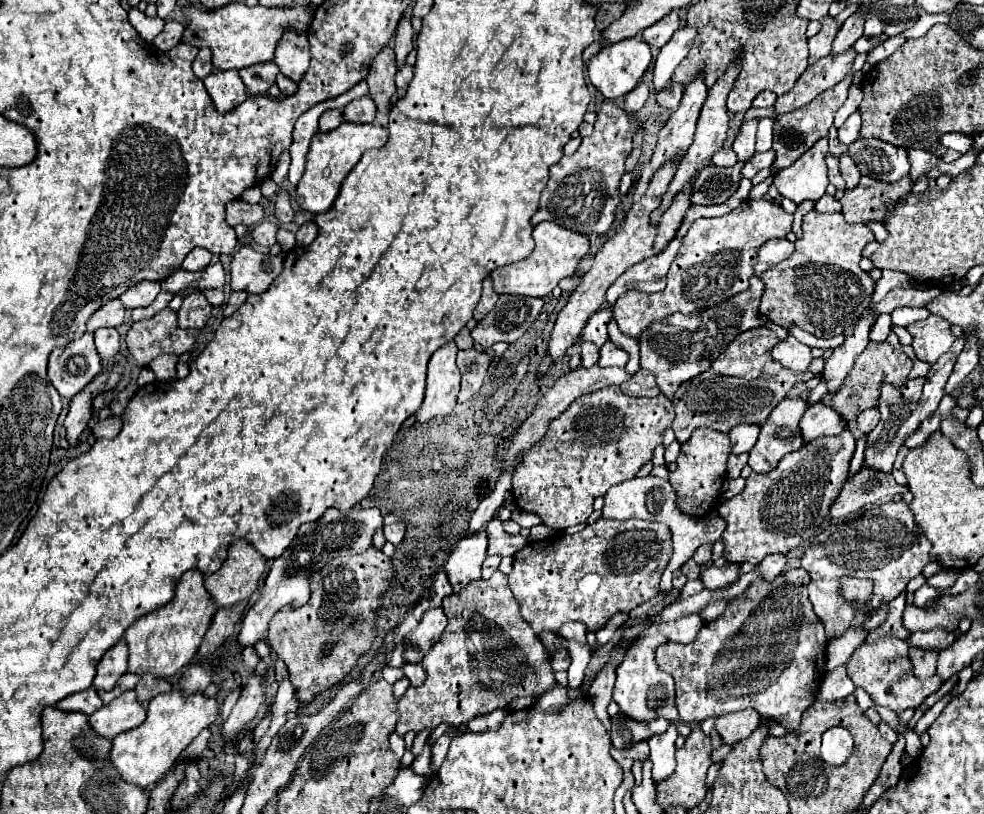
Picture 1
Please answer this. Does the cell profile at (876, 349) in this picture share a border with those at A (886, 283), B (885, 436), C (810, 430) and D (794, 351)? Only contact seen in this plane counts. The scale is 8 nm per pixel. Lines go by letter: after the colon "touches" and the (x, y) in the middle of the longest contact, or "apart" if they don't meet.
A: apart
B: touches (880, 391)
C: touches (835, 410)
D: apart

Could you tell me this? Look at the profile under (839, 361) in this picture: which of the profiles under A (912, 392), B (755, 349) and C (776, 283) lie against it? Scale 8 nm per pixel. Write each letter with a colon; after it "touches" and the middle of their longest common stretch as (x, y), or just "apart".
A: apart
B: apart
C: touches (862, 314)

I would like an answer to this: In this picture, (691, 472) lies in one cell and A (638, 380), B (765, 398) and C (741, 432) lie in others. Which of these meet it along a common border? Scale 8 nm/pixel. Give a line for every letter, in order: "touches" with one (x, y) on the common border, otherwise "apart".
A: apart
B: touches (707, 428)
C: touches (730, 442)

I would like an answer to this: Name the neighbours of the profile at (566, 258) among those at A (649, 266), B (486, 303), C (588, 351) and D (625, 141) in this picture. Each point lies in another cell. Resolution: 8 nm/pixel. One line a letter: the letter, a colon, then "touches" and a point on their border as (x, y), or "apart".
A: apart
B: touches (493, 285)
C: apart
D: touches (562, 226)

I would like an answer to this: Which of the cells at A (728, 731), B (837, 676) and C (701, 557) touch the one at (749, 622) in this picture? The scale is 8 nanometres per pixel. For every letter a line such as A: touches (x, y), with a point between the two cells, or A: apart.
A: touches (742, 709)
B: touches (820, 684)
C: apart

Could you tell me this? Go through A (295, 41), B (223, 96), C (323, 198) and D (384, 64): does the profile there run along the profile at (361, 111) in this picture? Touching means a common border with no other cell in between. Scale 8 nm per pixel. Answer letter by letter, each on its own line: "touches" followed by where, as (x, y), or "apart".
A: apart
B: apart
C: touches (356, 122)
D: touches (373, 102)

